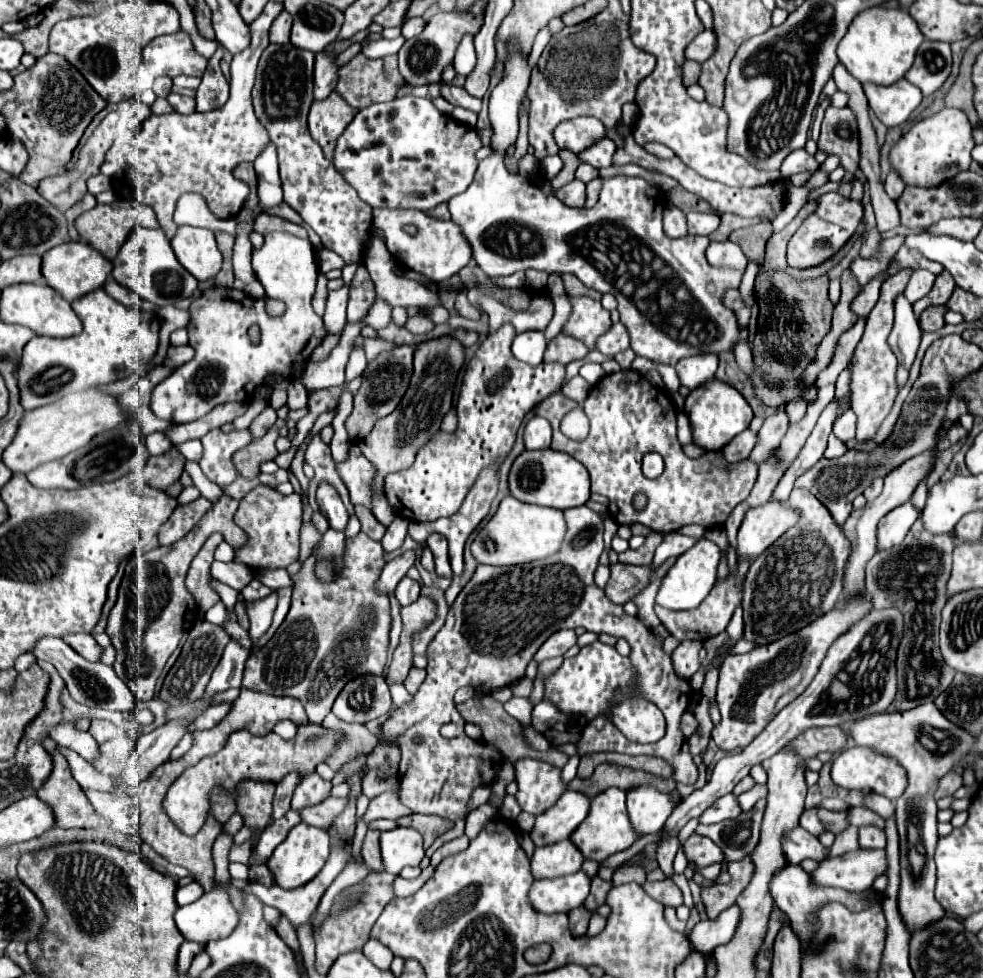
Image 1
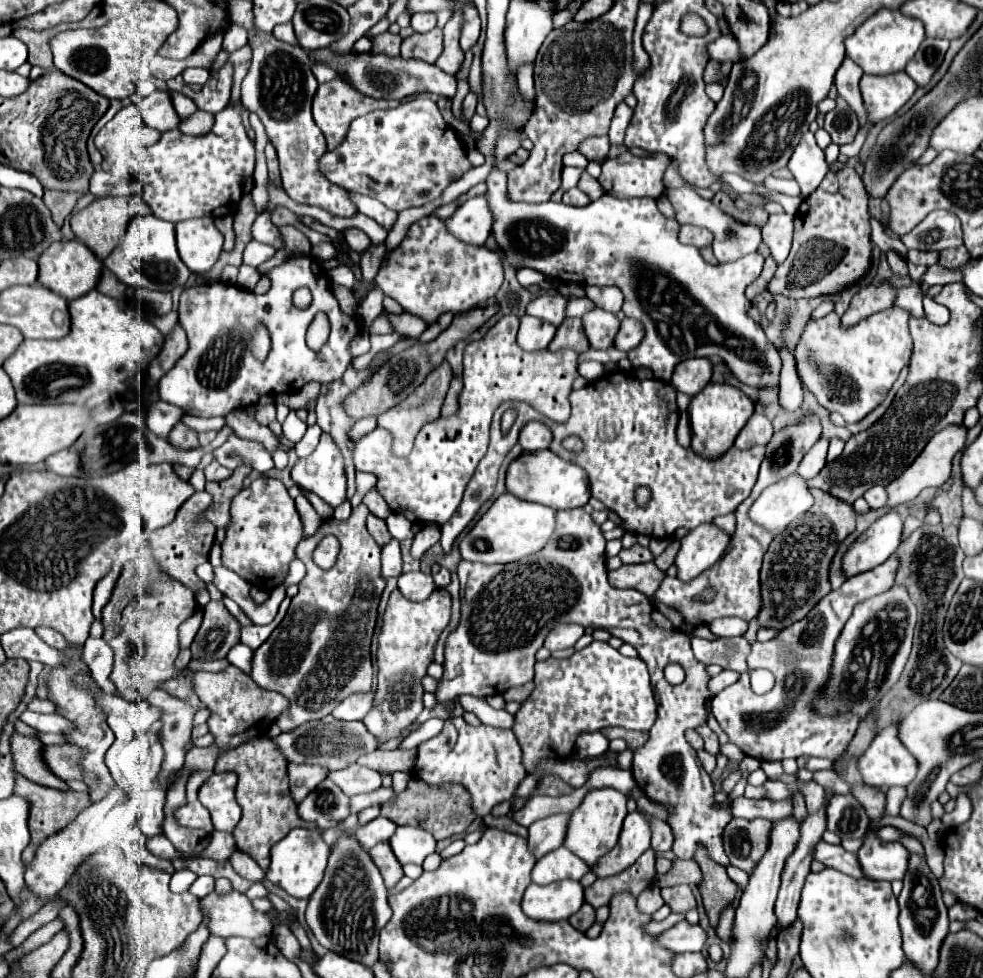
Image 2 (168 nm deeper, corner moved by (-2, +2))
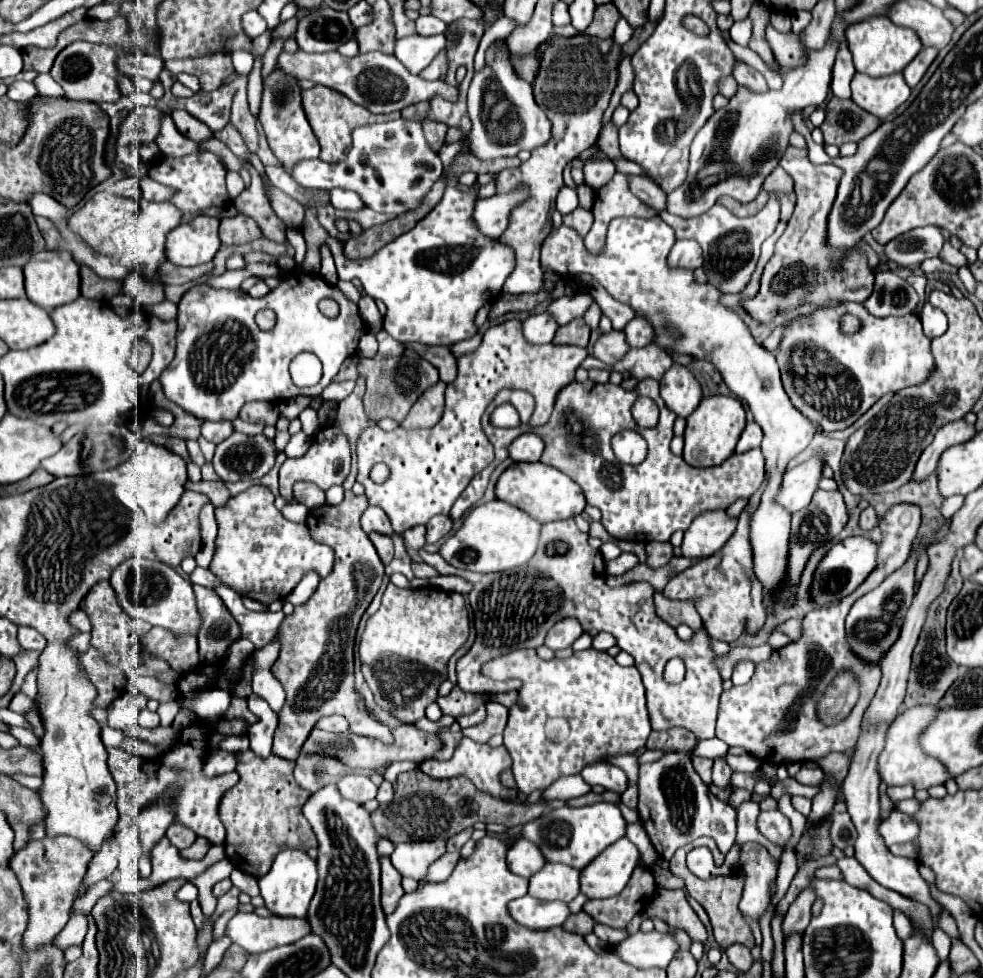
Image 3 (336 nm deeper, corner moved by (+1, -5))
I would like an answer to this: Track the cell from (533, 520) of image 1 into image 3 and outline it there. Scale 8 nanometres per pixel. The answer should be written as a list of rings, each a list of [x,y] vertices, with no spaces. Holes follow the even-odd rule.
[[[492,500],[476,506],[466,516],[462,528],[450,540],[446,540],[446,544],[442,544],[440,556],[444,556],[444,560],[456,568],[472,572],[504,572],[526,564],[534,556],[540,540],[540,528],[542,524],[520,508],[508,502]]]

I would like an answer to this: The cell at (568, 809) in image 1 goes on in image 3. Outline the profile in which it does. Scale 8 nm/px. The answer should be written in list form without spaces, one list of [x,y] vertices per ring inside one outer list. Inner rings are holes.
[[[520,838],[514,842],[514,846],[508,850],[508,868],[516,872],[518,876],[530,878],[536,870],[544,866],[546,858],[542,856],[540,848],[530,842],[528,838]]]

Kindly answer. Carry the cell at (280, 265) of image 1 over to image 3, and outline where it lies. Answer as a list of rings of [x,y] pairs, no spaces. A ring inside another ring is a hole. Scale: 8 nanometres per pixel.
[[[300,270],[290,272],[286,280],[282,280],[274,290],[270,290],[262,298],[250,298],[242,290],[220,290],[220,288],[210,288],[208,284],[194,286],[182,296],[178,304],[176,322],[178,322],[176,356],[172,364],[162,372],[160,384],[168,400],[172,400],[182,410],[186,410],[188,414],[200,420],[236,420],[240,408],[246,402],[254,402],[254,400],[282,402],[296,396],[318,396],[334,380],[344,360],[356,354],[358,340],[366,332],[364,320],[360,318],[358,306],[354,302],[350,302],[338,288],[332,288],[324,278],[314,278]],[[322,298],[332,298],[338,302],[340,306],[338,318],[326,318],[320,312],[318,302]],[[262,308],[270,308],[276,312],[276,326],[268,332],[262,332],[254,322],[256,312]],[[300,352],[312,352],[322,360],[324,376],[312,388],[298,388],[290,378],[288,366],[292,358],[296,358]]]

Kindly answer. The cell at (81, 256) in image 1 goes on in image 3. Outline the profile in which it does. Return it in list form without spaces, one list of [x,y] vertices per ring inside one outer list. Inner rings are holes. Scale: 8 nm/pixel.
[[[58,250],[38,252],[24,266],[24,280],[26,280],[26,296],[32,298],[32,302],[40,304],[42,308],[54,310],[62,304],[74,302],[80,296],[80,266],[70,252],[58,252]]]

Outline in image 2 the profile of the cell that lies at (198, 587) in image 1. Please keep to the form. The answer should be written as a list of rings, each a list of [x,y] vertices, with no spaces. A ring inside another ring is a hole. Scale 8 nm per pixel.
[[[197,491],[195,495],[191,495],[179,509],[175,521],[171,521],[171,525],[159,527],[151,533],[151,557],[153,561],[173,579],[189,585],[193,591],[205,587],[205,583],[195,575],[195,567],[205,563],[209,557],[209,549],[213,545],[215,539],[215,525],[211,525],[211,521],[203,519],[201,513],[207,511],[207,507],[211,505],[211,495],[207,491]]]

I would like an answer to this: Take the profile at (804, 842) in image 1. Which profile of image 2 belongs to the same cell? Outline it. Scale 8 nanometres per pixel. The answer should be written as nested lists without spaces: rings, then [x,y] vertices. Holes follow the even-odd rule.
[[[819,841],[819,845],[815,847],[815,859],[821,861],[825,867],[833,867],[855,879],[863,877],[863,871],[859,869],[859,859],[855,857],[855,853],[845,851],[841,845],[829,845],[825,841]]]

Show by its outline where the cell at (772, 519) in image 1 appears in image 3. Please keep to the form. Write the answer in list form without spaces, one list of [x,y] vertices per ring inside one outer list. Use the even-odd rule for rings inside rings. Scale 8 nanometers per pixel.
[[[814,456],[802,464],[798,464],[796,468],[786,470],[774,502],[784,506],[792,514],[802,508],[808,508],[812,494],[818,488],[818,480],[822,476],[822,466],[824,466],[822,458]]]

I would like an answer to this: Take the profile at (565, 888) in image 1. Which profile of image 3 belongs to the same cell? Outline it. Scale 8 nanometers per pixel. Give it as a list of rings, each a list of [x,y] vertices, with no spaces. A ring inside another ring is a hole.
[[[526,894],[522,898],[512,900],[510,914],[518,924],[530,930],[546,930],[546,928],[562,926],[564,920],[570,916],[570,908],[562,900],[542,902]]]

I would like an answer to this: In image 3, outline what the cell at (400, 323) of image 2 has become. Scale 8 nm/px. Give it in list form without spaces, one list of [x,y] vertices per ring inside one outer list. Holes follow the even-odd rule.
[[[362,296],[360,302],[358,302],[358,308],[360,308],[362,320],[364,320],[370,328],[382,326],[382,314],[380,314],[380,310],[376,308],[376,302],[374,302],[370,296]]]

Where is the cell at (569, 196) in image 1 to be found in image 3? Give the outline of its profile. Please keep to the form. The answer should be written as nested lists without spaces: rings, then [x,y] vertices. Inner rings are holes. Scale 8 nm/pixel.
[[[576,208],[574,212],[566,214],[564,216],[564,224],[576,228],[576,232],[580,232],[580,236],[586,236],[588,230],[592,228],[592,222],[594,222],[594,216],[590,210],[584,210],[584,208]]]

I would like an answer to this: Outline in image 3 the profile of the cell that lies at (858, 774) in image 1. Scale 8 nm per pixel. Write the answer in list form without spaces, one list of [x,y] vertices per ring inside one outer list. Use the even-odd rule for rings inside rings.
[[[910,708],[898,714],[898,718],[888,726],[886,744],[878,758],[878,774],[886,786],[910,784],[916,790],[920,790],[920,788],[944,784],[948,780],[944,766],[938,760],[932,760],[930,756],[926,756],[922,748],[916,744],[916,736],[924,730],[924,726],[928,726],[928,720],[932,720],[934,714],[936,714],[936,708]]]

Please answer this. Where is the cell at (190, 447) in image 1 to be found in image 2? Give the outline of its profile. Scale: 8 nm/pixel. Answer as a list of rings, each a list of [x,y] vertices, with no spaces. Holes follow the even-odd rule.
[[[231,433],[227,441],[213,451],[213,455],[223,467],[231,471],[239,465],[251,465],[251,469],[259,473],[267,473],[269,469],[273,469],[271,453],[265,449],[263,443],[241,439],[235,433]]]

